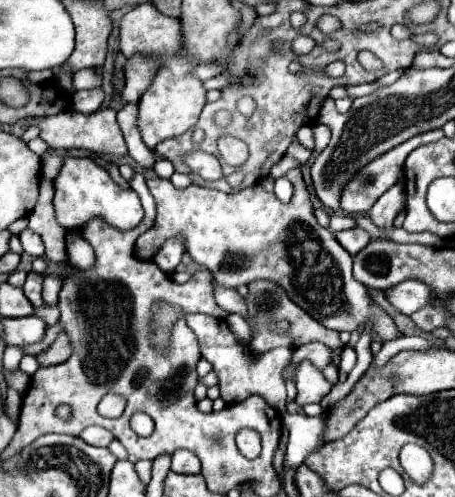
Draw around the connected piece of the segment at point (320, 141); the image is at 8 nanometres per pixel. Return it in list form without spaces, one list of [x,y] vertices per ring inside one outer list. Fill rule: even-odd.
[[[314,123],[312,131],[314,131],[314,151],[322,151],[330,141],[330,129],[322,123]]]

